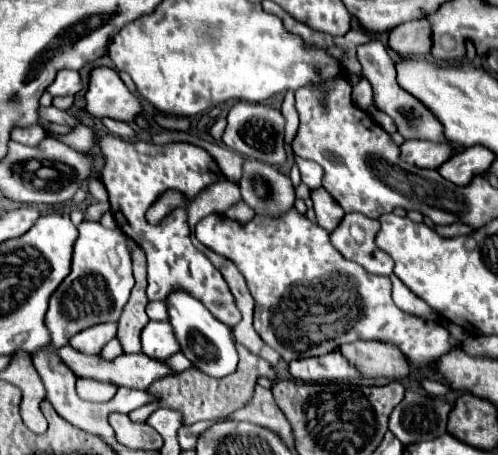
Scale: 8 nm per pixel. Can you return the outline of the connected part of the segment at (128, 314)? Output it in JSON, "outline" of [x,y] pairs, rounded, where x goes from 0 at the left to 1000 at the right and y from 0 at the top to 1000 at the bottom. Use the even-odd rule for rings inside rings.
{"outline":[[[275,545],[267,554],[267,602],[271,602],[271,629],[263,637],[263,655],[247,681],[247,695],[239,703],[239,725],[235,725],[235,743],[243,747],[243,760],[251,774],[279,774],[283,769],[279,730],[295,712],[291,673],[299,659],[291,651],[291,629],[295,629],[291,558],[283,545]]]}

